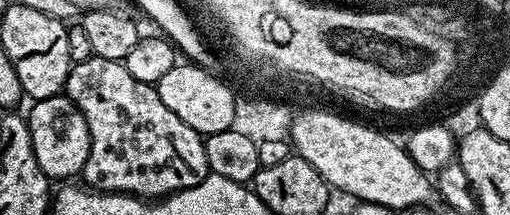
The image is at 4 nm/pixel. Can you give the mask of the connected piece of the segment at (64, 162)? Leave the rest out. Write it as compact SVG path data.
M64 94L37 99L32 106L26 117L39 168L52 182L64 182L74 175L77 177L83 171L89 156L89 126L81 110Z

